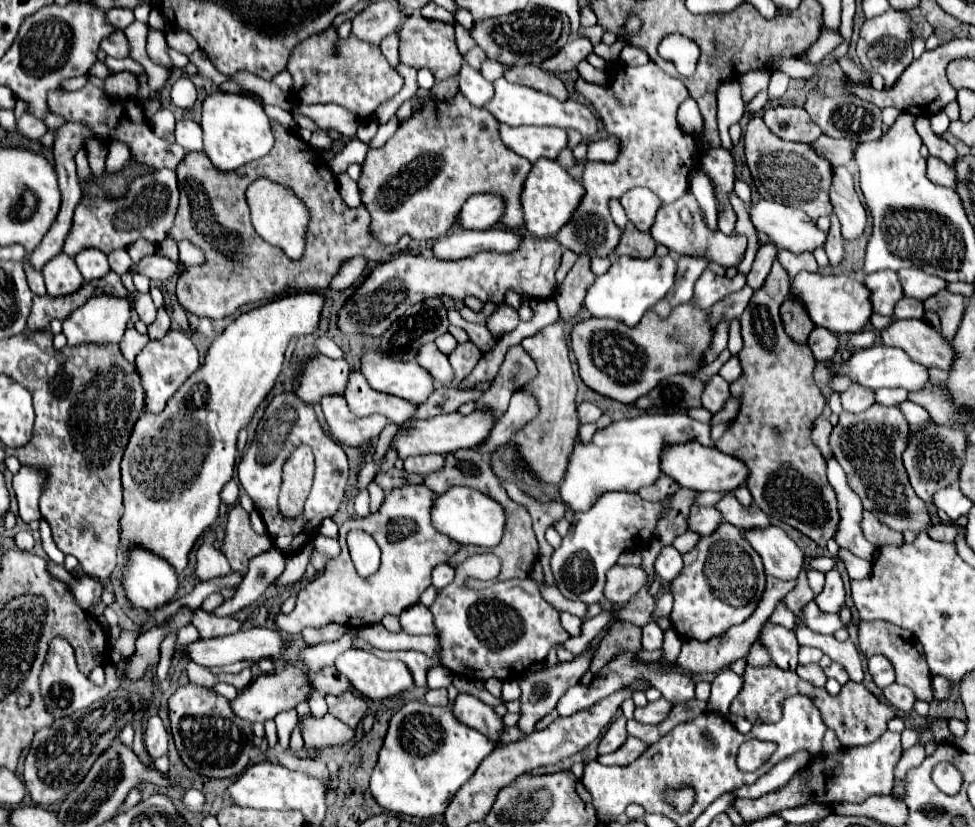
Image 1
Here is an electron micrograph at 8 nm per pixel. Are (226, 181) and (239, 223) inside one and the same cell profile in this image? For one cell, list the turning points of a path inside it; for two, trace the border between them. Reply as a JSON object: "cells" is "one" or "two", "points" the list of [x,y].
{"cells":"one","points":[[228,205]]}

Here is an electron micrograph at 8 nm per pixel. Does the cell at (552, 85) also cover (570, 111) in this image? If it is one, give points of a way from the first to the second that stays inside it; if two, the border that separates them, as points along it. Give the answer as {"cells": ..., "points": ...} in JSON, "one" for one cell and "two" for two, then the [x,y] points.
{"cells":"two","points":[[503,77],[512,83],[522,84],[533,90],[543,92],[543,94],[554,96],[557,100],[565,101],[568,99]]}

